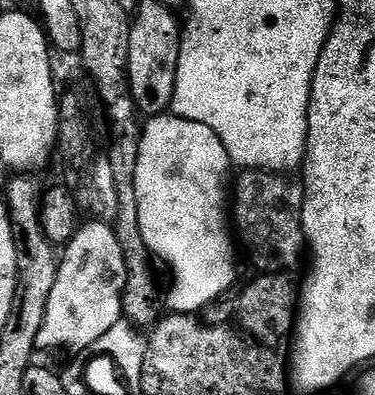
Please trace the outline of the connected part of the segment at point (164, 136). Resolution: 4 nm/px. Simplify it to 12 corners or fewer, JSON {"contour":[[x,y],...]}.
{"contour":[[145,121],[140,234],[175,313],[235,287],[232,165],[208,126]]}

